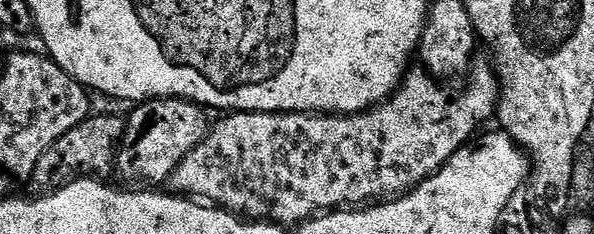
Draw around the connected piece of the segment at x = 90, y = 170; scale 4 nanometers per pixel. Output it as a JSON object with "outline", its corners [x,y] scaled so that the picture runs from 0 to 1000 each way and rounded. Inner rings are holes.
{"outline":[[[150,491],[146,513],[125,538],[71,675],[64,675],[64,709],[57,709],[57,744],[52,782],[67,799],[69,825],[79,829],[108,803],[123,769],[136,761],[182,761],[190,748],[195,709],[195,658],[202,641],[202,603],[209,590],[212,543],[210,500],[202,496],[162,496]]]}

